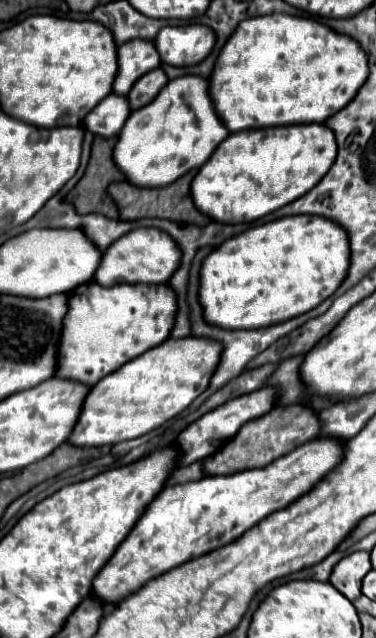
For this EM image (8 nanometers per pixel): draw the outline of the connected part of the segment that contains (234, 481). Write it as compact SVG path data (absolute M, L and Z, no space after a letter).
M316 438L264 468L242 470L230 476L206 476L198 482L168 486L166 492L162 492L162 496L146 508L146 516L138 520L138 528L122 540L122 548L116 548L110 564L98 572L90 596L102 600L102 606L118 604L148 580L212 552L222 544L234 542L268 514L286 508L310 492L312 486L342 460L342 456L344 442L334 438Z

